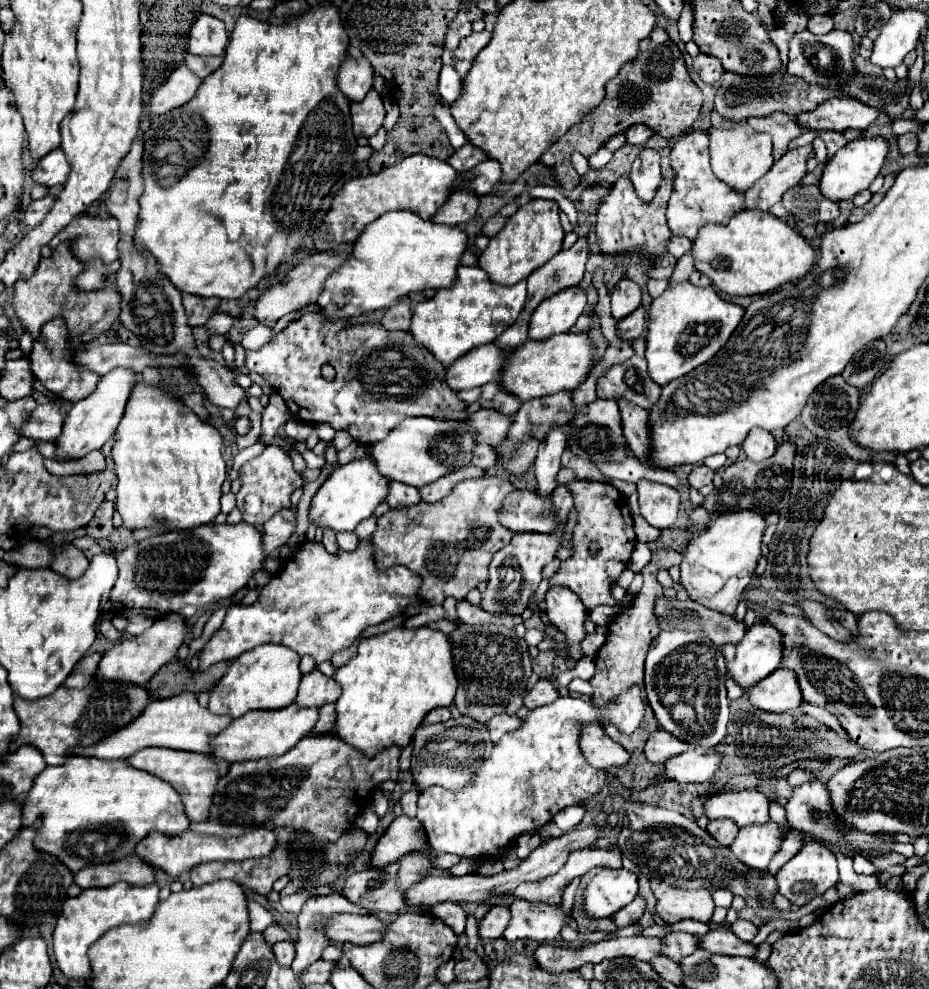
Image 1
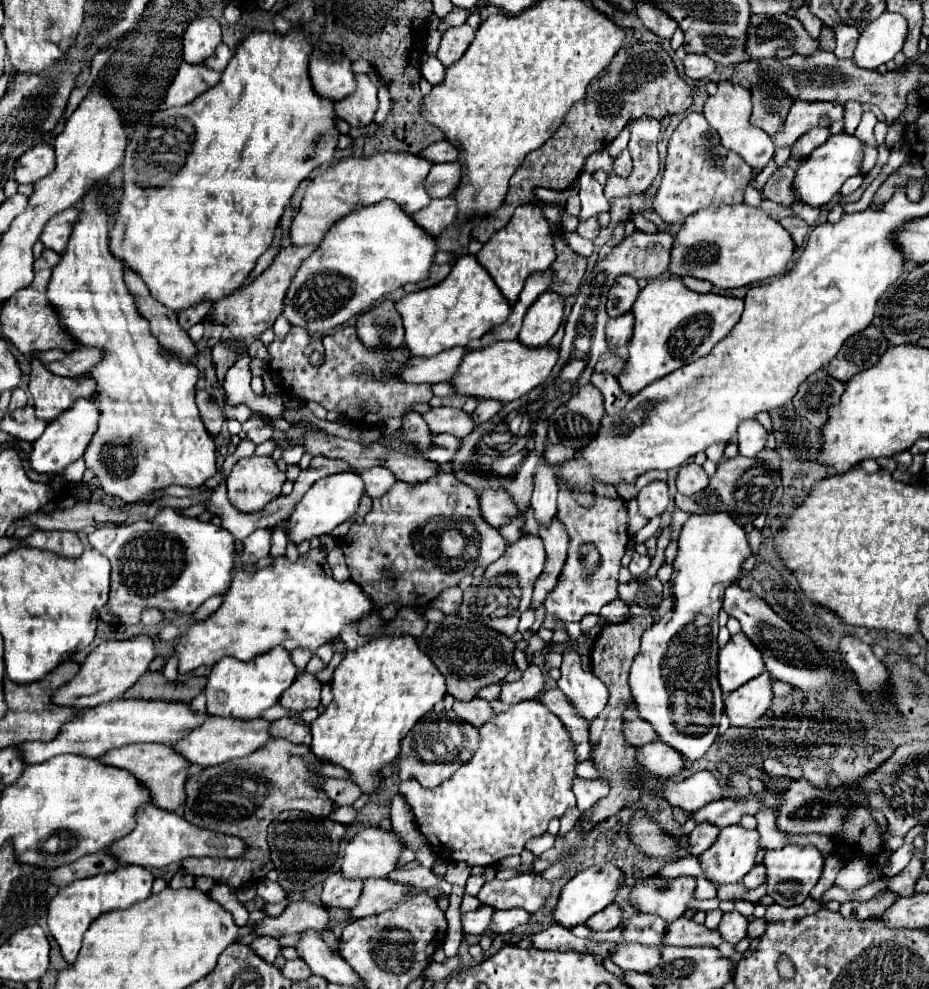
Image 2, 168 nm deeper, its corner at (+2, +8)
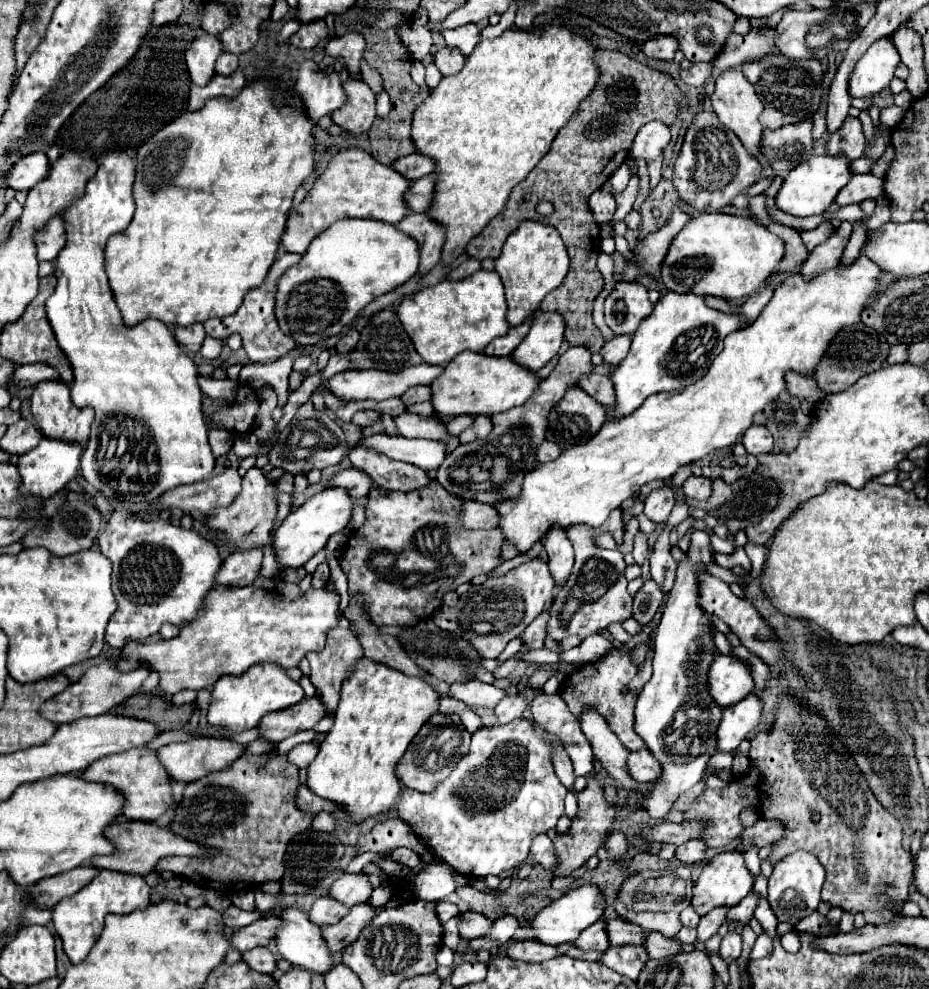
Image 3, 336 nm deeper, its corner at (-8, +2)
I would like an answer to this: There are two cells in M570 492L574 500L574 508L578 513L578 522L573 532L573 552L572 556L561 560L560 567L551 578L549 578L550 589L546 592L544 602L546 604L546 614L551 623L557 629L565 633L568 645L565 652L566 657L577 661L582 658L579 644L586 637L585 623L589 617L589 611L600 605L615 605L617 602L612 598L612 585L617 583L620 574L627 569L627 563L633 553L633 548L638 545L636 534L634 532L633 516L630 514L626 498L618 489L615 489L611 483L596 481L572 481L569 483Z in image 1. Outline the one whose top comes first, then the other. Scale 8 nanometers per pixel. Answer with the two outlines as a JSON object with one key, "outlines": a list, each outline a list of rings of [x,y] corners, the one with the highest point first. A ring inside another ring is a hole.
{"outlines":[[[[572,481],[569,483],[570,492],[574,500],[574,508],[578,513],[578,522],[573,532],[573,552],[572,556],[561,560],[560,567],[551,578],[549,578],[550,587],[561,586],[568,587],[570,591],[576,593],[580,602],[588,611],[592,611],[600,605],[615,605],[617,602],[612,598],[612,585],[617,583],[620,574],[627,569],[627,563],[633,553],[633,548],[638,545],[636,534],[634,532],[633,516],[630,514],[626,498],[618,489],[615,489],[611,483],[596,481]]],[[[549,587],[544,602],[546,614],[551,623],[557,629],[565,633],[568,645],[565,652],[566,657],[577,661],[582,658],[579,644],[586,637],[585,623],[589,617],[589,611],[580,602],[580,598],[568,589],[568,587]]]]}

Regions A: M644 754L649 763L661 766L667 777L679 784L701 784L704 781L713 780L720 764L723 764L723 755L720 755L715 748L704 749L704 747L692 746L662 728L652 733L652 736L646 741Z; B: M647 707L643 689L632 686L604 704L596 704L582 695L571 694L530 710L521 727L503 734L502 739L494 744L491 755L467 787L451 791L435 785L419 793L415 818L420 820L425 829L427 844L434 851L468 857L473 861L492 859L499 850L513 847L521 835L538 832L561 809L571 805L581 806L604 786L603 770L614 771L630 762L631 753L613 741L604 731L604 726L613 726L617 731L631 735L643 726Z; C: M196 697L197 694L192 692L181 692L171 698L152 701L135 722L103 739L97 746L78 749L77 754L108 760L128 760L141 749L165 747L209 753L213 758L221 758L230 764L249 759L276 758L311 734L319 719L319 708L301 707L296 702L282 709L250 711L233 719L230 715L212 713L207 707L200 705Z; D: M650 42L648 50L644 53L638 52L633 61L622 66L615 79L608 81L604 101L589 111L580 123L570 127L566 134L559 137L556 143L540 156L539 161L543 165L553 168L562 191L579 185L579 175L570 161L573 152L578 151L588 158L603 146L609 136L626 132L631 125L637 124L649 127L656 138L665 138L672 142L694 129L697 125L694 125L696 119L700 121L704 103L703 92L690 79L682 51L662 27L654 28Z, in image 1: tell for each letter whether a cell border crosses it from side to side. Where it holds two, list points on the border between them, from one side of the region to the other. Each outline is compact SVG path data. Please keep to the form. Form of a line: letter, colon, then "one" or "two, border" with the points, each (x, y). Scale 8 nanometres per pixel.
A: two, border (693, 747), (674, 757), (668, 758), (662, 766)
B: two, border (603, 727), (589, 723), (579, 736), (583, 756), (593, 767), (602, 770)
C: two, border (233, 720), (212, 740), (212, 753)
D: one

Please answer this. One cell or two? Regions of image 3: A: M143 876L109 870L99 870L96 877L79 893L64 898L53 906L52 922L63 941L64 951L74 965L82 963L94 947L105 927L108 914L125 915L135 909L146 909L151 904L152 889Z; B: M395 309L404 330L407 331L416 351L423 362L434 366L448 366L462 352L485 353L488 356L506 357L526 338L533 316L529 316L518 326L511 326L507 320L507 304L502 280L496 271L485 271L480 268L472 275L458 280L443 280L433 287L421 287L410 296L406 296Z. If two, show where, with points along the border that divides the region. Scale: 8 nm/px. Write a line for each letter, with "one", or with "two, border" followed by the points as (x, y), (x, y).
A: one
B: two, border (511, 326), (506, 333), (497, 336), (483, 352)

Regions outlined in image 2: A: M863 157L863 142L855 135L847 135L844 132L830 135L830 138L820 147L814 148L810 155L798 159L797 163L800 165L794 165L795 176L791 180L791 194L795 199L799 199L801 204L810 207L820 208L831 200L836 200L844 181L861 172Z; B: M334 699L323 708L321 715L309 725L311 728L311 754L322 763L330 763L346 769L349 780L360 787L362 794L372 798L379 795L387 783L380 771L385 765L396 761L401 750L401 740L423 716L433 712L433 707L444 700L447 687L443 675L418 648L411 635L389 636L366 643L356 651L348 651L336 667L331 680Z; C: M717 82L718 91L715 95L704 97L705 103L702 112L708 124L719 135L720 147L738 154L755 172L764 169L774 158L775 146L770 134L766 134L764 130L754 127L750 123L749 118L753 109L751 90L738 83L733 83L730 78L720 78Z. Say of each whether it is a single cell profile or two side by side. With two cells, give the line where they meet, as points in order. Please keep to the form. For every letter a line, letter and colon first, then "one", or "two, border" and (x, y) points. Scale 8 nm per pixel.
A: one
B: one
C: one

